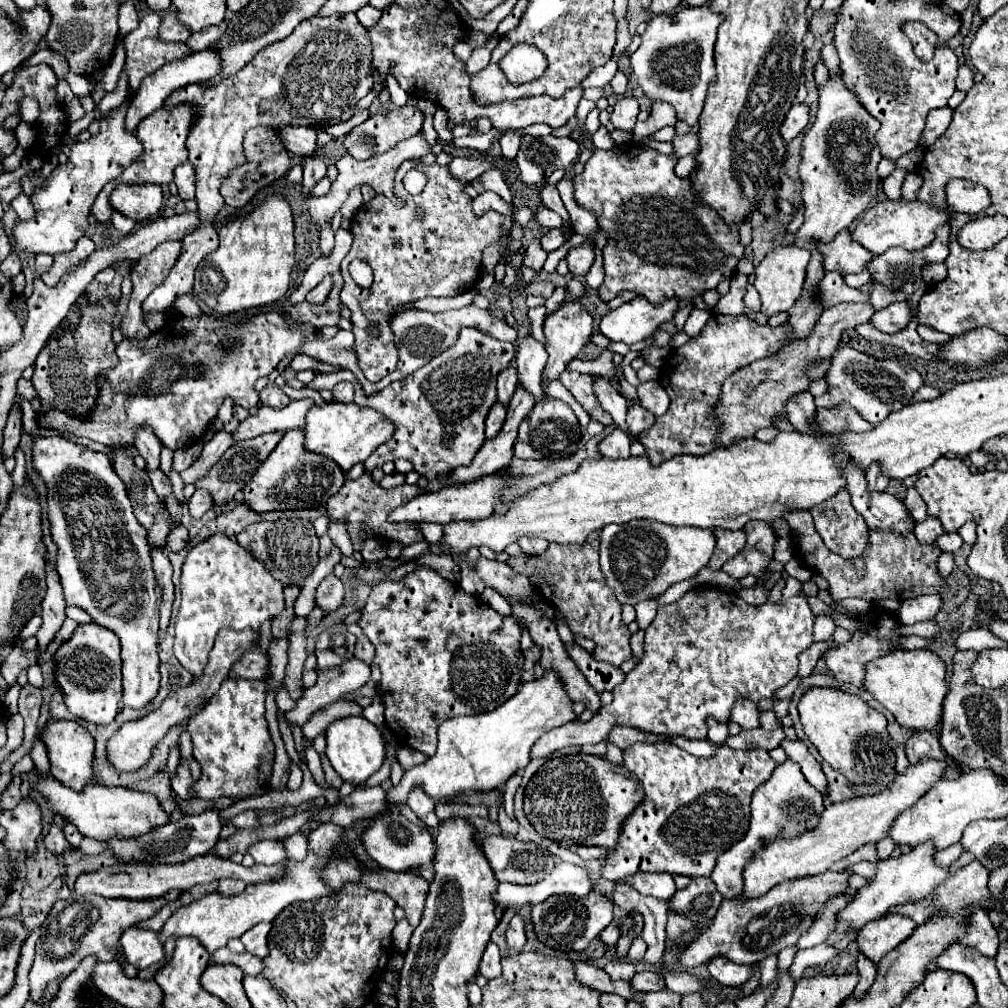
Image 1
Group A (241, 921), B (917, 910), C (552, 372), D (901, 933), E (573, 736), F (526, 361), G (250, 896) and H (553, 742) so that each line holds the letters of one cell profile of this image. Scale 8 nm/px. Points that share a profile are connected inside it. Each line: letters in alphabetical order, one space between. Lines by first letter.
A G
B
C
D
E H
F

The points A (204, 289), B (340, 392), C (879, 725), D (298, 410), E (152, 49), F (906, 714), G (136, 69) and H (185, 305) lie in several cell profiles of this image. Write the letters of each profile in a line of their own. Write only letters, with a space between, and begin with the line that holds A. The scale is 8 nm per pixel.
A
B
C
D
E G
F
H

